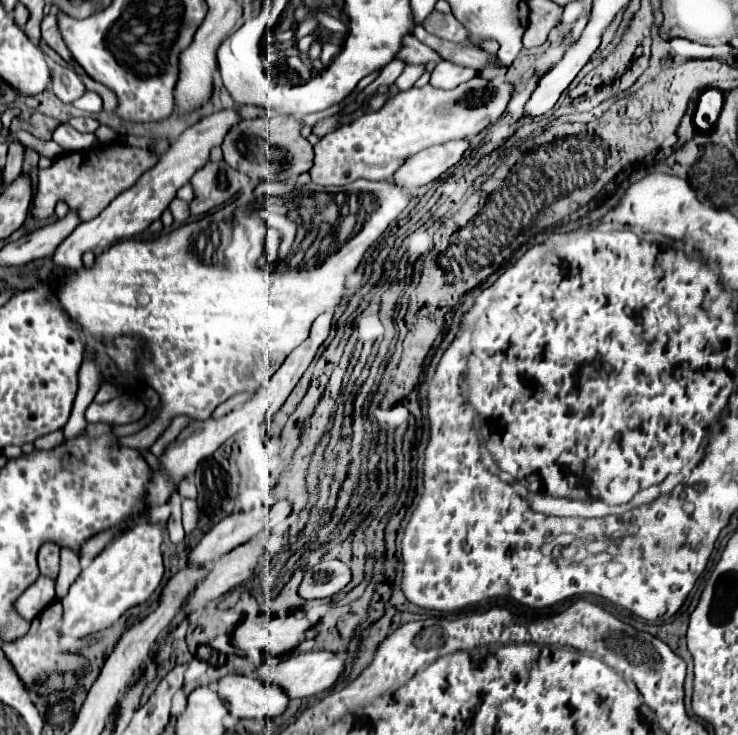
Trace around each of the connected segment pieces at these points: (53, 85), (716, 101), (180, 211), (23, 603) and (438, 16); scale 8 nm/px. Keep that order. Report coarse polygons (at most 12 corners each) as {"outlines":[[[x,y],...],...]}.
{"outlines":[[[52,63],[50,89],[72,103],[84,93],[80,77]],[[722,91],[700,93],[694,113],[698,129],[712,129],[722,109]],[[172,199],[170,211],[176,223],[186,223],[190,217],[188,203]],[[38,577],[16,601],[32,621],[54,599],[54,581]],[[432,11],[424,29],[444,41],[462,43],[468,33],[452,13]]]}

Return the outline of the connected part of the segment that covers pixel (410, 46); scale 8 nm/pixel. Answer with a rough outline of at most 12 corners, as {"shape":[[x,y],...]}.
{"shape":[[404,35],[396,59],[404,63],[440,61],[414,35]]}

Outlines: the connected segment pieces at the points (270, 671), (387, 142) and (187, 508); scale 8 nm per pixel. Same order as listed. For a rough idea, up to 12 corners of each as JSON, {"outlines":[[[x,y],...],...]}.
{"outlines":[[[310,651],[270,657],[256,669],[290,699],[336,683],[344,659]],[[504,79],[390,97],[314,145],[312,183],[388,179],[506,111]],[[182,499],[184,531],[190,533],[198,523],[194,499]]]}

